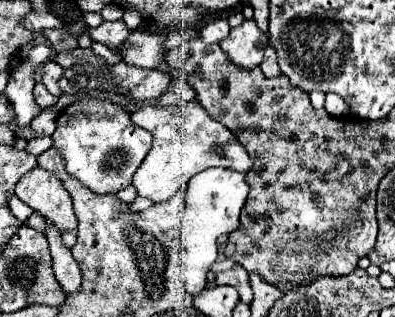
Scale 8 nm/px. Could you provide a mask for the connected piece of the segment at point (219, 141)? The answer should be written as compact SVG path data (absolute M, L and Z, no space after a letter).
M197 100L187 104L185 114L177 106L143 106L131 114L131 120L139 128L145 128L153 134L153 146L143 160L143 168L139 168L133 176L133 186L137 188L139 196L145 196L153 202L169 200L181 190L181 186L187 186L191 176L211 166L225 166L237 172L249 172L253 166L245 146L237 142L237 138L223 128L223 124L211 120Z

